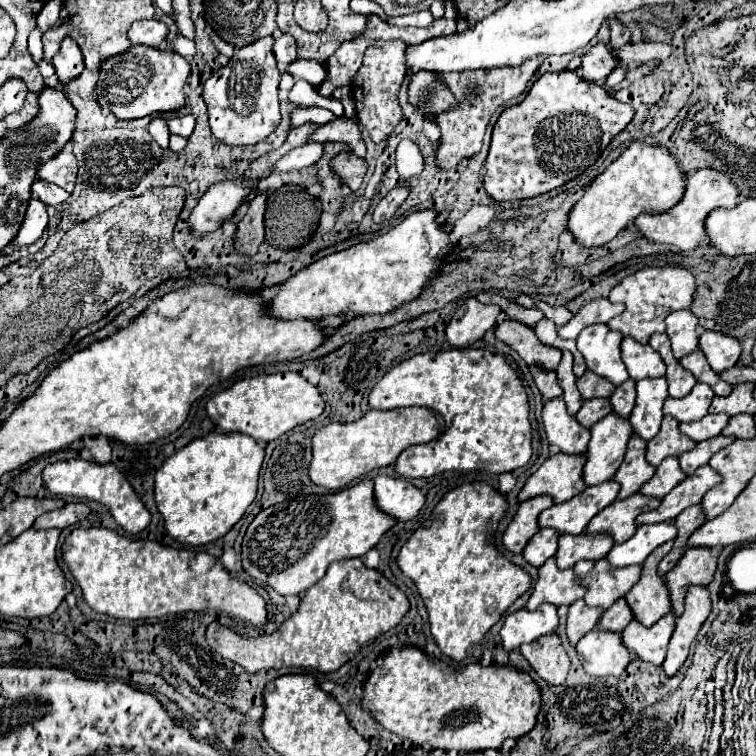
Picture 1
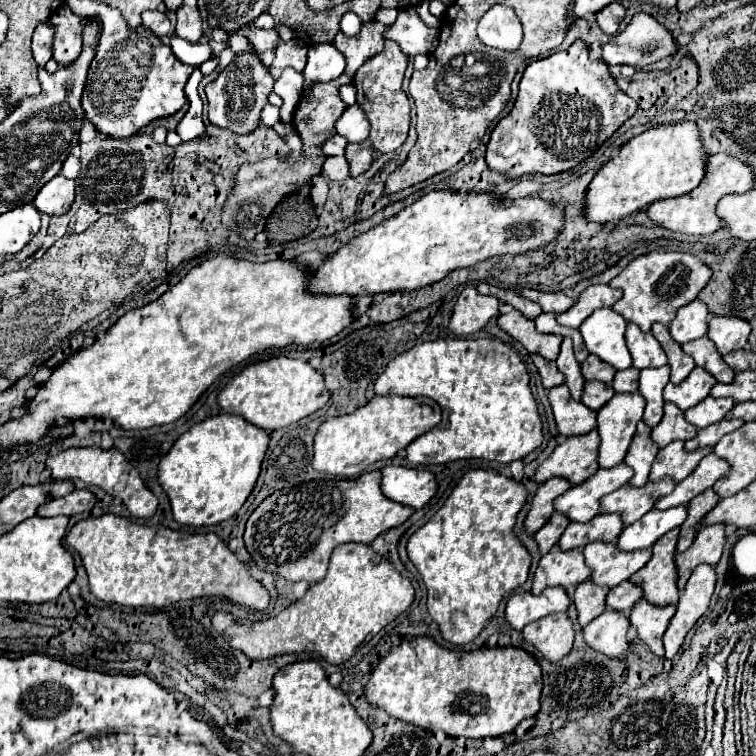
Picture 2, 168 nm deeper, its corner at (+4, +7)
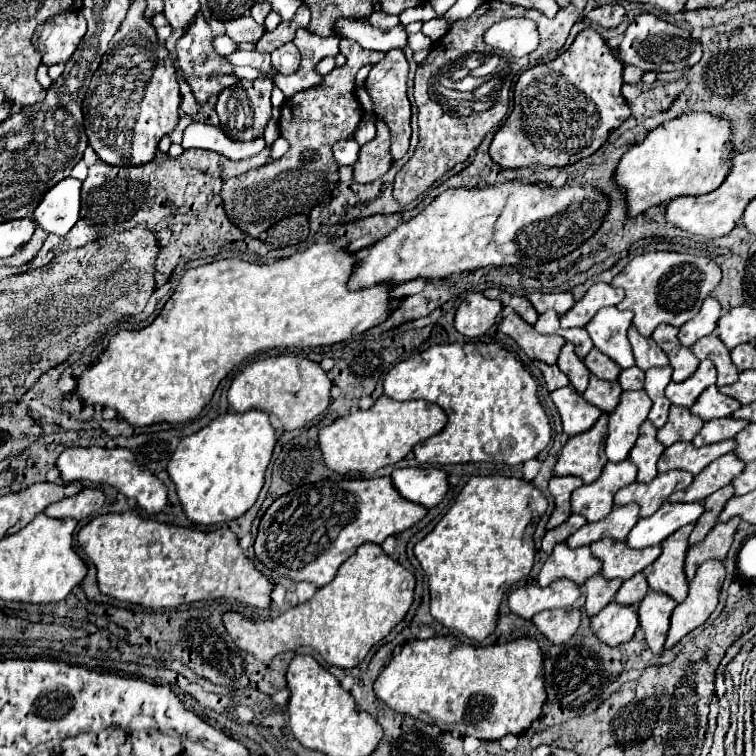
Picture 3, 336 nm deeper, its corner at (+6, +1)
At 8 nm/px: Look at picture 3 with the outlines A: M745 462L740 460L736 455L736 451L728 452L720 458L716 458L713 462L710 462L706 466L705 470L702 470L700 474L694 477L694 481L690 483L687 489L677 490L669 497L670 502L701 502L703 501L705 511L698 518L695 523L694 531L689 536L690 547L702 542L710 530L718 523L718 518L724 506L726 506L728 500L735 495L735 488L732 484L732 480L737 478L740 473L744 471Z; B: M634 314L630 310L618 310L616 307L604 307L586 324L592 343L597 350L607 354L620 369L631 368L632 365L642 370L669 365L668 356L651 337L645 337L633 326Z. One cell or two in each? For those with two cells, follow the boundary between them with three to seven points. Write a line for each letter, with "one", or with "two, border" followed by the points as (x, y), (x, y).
A: two, border (731, 483), (716, 489), (703, 501)
B: two, border (632, 325), (628, 328), (626, 337), (631, 347), (635, 364)

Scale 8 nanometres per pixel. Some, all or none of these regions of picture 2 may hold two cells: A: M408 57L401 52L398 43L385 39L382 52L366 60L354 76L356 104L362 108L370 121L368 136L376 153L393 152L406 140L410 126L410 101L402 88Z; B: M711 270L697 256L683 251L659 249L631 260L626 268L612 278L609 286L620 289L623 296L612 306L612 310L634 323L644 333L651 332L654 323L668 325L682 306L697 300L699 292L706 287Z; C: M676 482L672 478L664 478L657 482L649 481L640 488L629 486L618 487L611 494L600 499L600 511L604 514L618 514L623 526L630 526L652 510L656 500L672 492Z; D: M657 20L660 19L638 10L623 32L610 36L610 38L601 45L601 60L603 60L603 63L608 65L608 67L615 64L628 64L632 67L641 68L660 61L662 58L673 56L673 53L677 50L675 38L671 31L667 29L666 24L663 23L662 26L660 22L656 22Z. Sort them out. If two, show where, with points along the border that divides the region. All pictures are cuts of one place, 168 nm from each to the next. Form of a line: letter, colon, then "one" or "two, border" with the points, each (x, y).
A: one
B: one
C: one
D: one

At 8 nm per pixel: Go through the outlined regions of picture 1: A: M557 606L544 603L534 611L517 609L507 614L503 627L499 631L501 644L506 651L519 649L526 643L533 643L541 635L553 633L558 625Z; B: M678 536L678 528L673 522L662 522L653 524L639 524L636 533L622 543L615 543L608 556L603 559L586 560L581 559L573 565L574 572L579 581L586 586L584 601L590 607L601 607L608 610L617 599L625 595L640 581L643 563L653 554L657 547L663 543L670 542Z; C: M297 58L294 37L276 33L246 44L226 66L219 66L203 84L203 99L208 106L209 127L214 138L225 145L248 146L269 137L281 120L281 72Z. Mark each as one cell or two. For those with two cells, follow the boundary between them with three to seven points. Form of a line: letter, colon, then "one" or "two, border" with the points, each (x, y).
A: one
B: two, border (606, 558), (614, 566), (640, 566)
C: two, border (276, 35), (272, 43), (272, 54), (277, 68), (281, 71)

